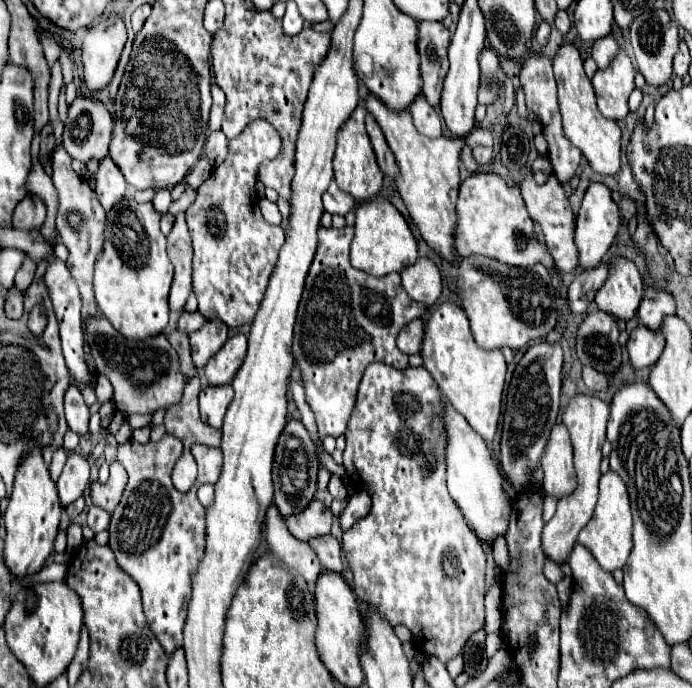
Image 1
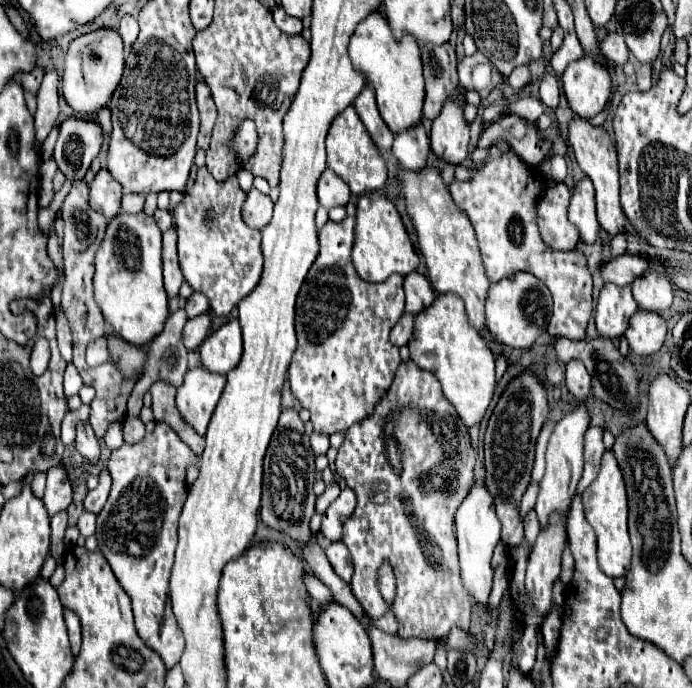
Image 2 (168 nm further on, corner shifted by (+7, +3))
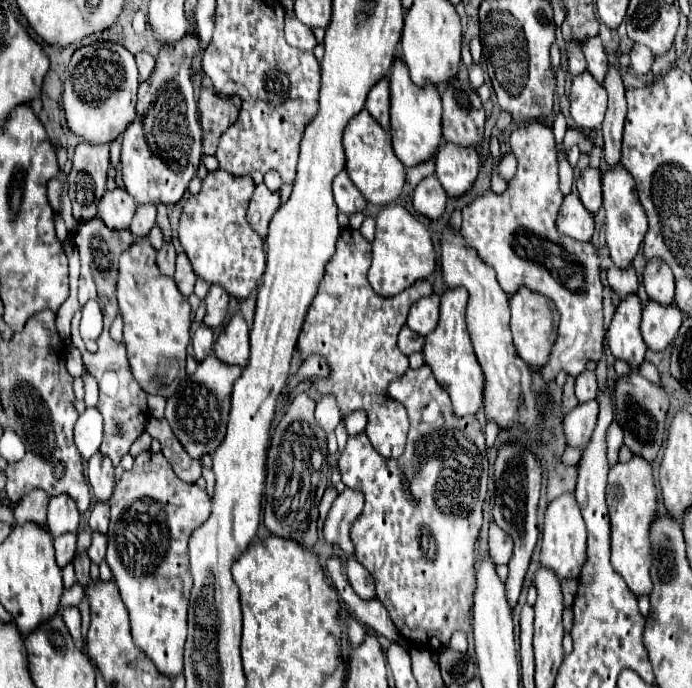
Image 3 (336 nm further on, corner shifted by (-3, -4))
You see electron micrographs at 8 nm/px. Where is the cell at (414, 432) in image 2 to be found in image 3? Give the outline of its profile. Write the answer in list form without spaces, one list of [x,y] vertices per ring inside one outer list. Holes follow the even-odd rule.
[[[428,365],[408,369],[388,387],[388,395],[400,401],[410,417],[408,445],[398,459],[386,459],[370,445],[368,437],[348,437],[338,469],[348,489],[364,493],[366,505],[352,525],[354,555],[374,579],[376,599],[386,607],[400,633],[416,645],[446,647],[454,631],[472,629],[470,605],[474,595],[474,545],[482,527],[482,505],[486,499],[488,459],[480,421],[456,417],[448,393],[438,385]]]

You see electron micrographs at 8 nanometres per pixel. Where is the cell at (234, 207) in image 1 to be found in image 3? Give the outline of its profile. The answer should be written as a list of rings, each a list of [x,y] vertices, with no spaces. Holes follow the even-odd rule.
[[[222,169],[206,175],[198,195],[184,203],[180,217],[178,239],[188,255],[194,273],[210,283],[220,285],[230,297],[242,301],[258,289],[258,283],[266,269],[264,239],[248,225],[246,211],[254,193],[254,181],[250,177],[234,177]]]

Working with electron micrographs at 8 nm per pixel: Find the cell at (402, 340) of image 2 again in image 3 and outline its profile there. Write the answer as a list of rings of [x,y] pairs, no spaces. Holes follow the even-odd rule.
[[[402,327],[400,335],[398,335],[398,347],[404,355],[410,355],[410,353],[416,353],[420,351],[424,345],[424,337],[418,335],[416,331],[412,331],[410,327]]]

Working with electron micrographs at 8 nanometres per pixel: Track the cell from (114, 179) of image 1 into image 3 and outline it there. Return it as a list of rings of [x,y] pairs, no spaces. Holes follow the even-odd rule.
[[[122,187],[106,191],[98,205],[98,217],[102,217],[110,229],[128,229],[134,211],[136,201]]]

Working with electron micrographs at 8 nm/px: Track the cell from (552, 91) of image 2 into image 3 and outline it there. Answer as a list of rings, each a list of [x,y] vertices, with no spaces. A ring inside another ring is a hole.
[[[544,121],[522,123],[510,133],[508,143],[510,143],[510,153],[518,161],[518,171],[514,179],[508,183],[504,193],[494,193],[492,189],[488,189],[462,209],[462,235],[466,237],[466,241],[470,241],[472,247],[478,249],[482,261],[486,261],[486,265],[490,265],[496,271],[498,283],[504,289],[504,293],[512,295],[522,285],[526,285],[538,293],[544,293],[556,303],[560,311],[560,331],[552,345],[548,363],[540,369],[540,373],[546,383],[552,383],[560,371],[578,377],[578,373],[586,369],[586,363],[600,361],[604,351],[604,293],[600,281],[598,251],[592,243],[578,243],[570,237],[562,237],[560,233],[556,233],[556,217],[564,195],[558,187],[558,159],[556,159],[553,127]],[[572,281],[578,285],[576,291],[568,287],[568,283]]]

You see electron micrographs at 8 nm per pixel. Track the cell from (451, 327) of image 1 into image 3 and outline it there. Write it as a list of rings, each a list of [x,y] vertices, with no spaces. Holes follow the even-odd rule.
[[[462,287],[448,289],[440,297],[440,321],[436,329],[426,335],[426,343],[422,349],[422,355],[430,365],[434,377],[450,393],[454,413],[458,417],[476,415],[478,411],[484,409],[484,385],[486,385],[482,367],[478,365],[476,353],[470,343],[470,333],[466,329],[466,303],[468,291]]]

